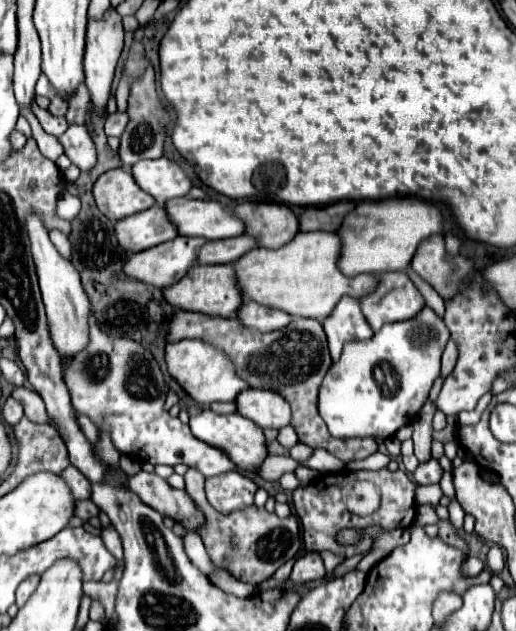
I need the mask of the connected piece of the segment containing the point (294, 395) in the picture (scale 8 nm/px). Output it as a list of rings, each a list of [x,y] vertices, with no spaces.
[[[179,310],[175,316],[171,316],[167,342],[179,342],[185,338],[197,338],[215,346],[217,350],[223,350],[223,354],[227,354],[231,362],[235,362],[235,370],[239,378],[247,380],[251,388],[273,390],[273,392],[279,392],[283,398],[287,398],[287,402],[291,404],[291,426],[295,428],[299,442],[311,448],[323,448],[329,454],[337,456],[341,462],[361,460],[377,452],[377,442],[373,438],[369,440],[333,438],[323,418],[317,412],[317,392],[331,366],[327,338],[319,320],[295,318],[281,330],[261,334],[259,330],[241,326],[235,318],[205,316],[199,312]]]

